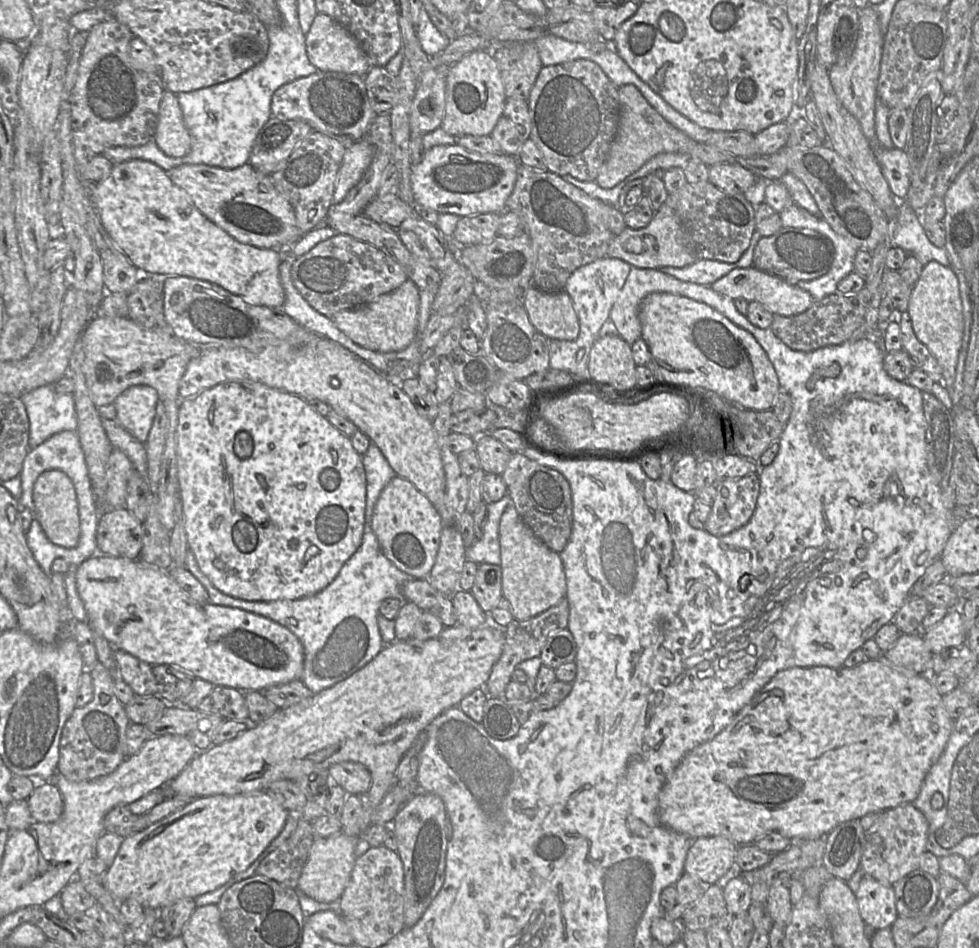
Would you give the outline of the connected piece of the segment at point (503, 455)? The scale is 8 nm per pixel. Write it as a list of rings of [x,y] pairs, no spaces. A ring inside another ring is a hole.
[[[491,433],[481,434],[476,438],[475,451],[480,468],[485,473],[501,475],[507,467],[512,452]]]

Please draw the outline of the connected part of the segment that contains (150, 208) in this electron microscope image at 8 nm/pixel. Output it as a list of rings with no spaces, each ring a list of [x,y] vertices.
[[[131,159],[114,164],[104,181],[93,184],[91,197],[105,230],[143,276],[196,278],[216,284],[252,305],[283,306],[285,291],[280,281],[279,266],[284,254],[278,249],[258,248],[237,241],[202,214],[190,195],[175,185],[167,172],[155,163]]]

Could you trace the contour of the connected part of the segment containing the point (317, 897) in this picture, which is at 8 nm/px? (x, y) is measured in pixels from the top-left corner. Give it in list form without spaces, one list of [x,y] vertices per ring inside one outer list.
[[[342,832],[327,838],[316,837],[303,867],[297,889],[317,902],[331,903],[340,900],[357,859],[355,856],[357,838]]]

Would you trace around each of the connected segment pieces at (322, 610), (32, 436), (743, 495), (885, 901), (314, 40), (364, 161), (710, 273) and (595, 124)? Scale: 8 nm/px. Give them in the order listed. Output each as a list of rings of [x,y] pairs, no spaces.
[[[366,542],[354,552],[344,563],[335,579],[319,593],[295,600],[246,601],[228,596],[213,586],[211,581],[200,570],[193,552],[187,550],[185,568],[204,586],[209,595],[209,603],[219,606],[238,608],[264,616],[290,630],[301,642],[304,649],[304,664],[301,681],[313,693],[346,679],[371,661],[383,648],[379,632],[377,616],[379,606],[386,598],[402,598],[402,585],[413,579],[412,576],[400,571],[383,553],[375,551],[374,546],[366,549]]]
[[[52,384],[35,388],[21,397],[29,418],[29,450],[64,430],[78,430],[74,395],[60,394]]]
[[[753,473],[740,479],[720,480],[715,485],[717,495],[704,530],[722,537],[744,527],[753,517],[760,494],[760,477]]]
[[[864,875],[855,892],[863,921],[876,930],[891,928],[898,917],[894,888]]]
[[[317,14],[306,34],[305,41],[308,59],[319,71],[356,74],[364,77],[372,67],[355,37],[327,14]]]
[[[362,139],[347,146],[338,171],[332,205],[341,203],[362,178],[375,154],[374,146]]]
[[[697,259],[686,267],[662,267],[659,270],[681,281],[711,286],[714,282],[727,275],[732,266],[718,264],[717,260]]]
[[[578,59],[541,68],[528,99],[530,139],[541,151],[548,171],[595,181],[617,133],[618,90],[592,60]]]

